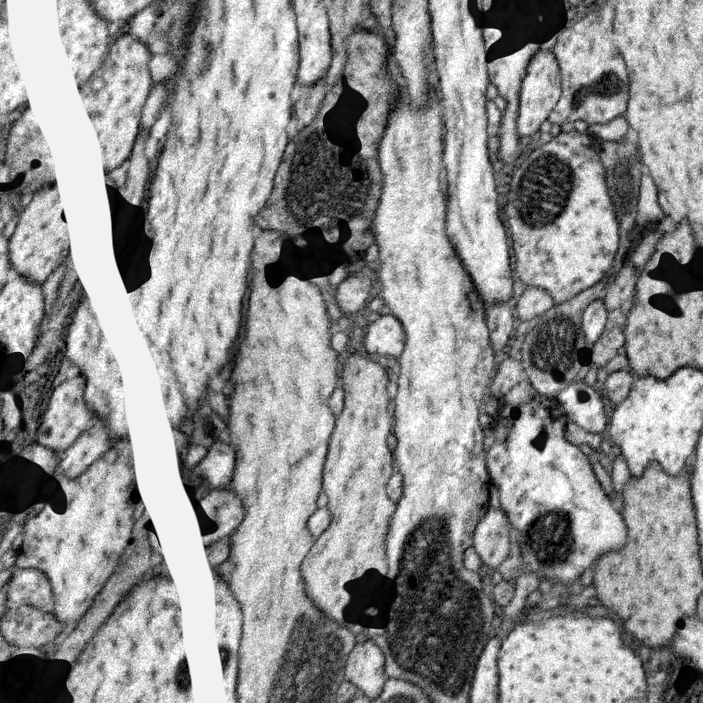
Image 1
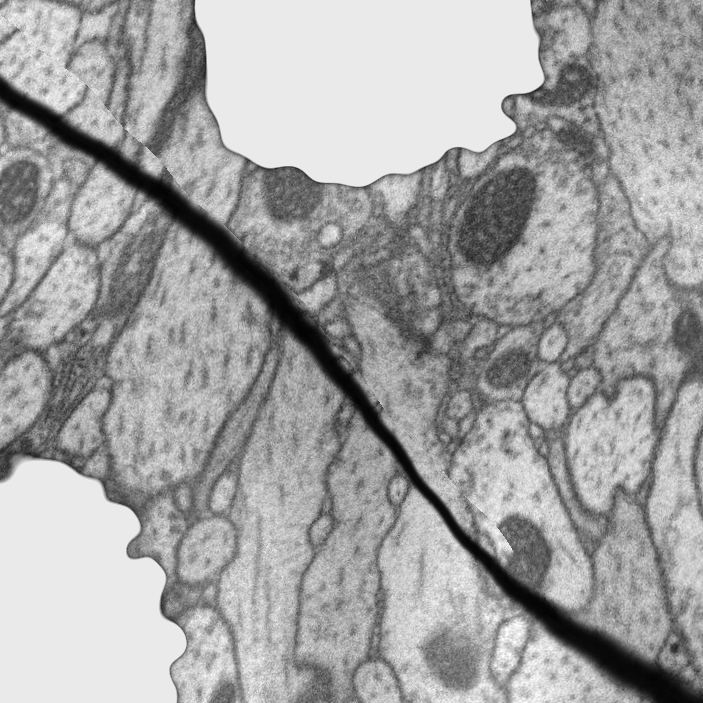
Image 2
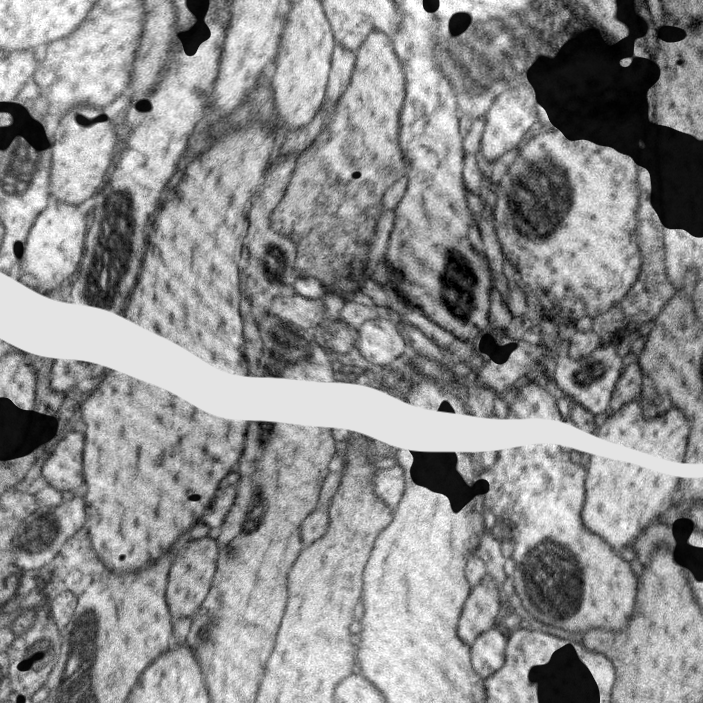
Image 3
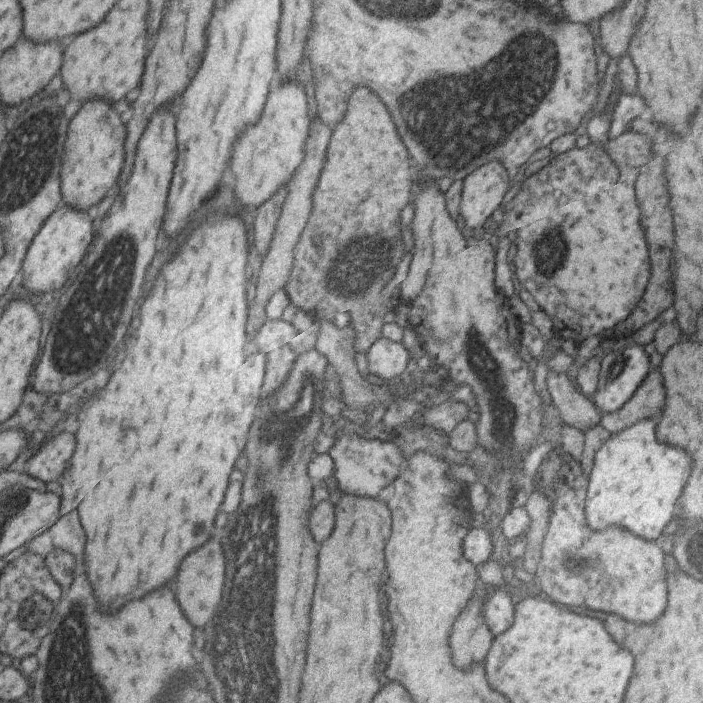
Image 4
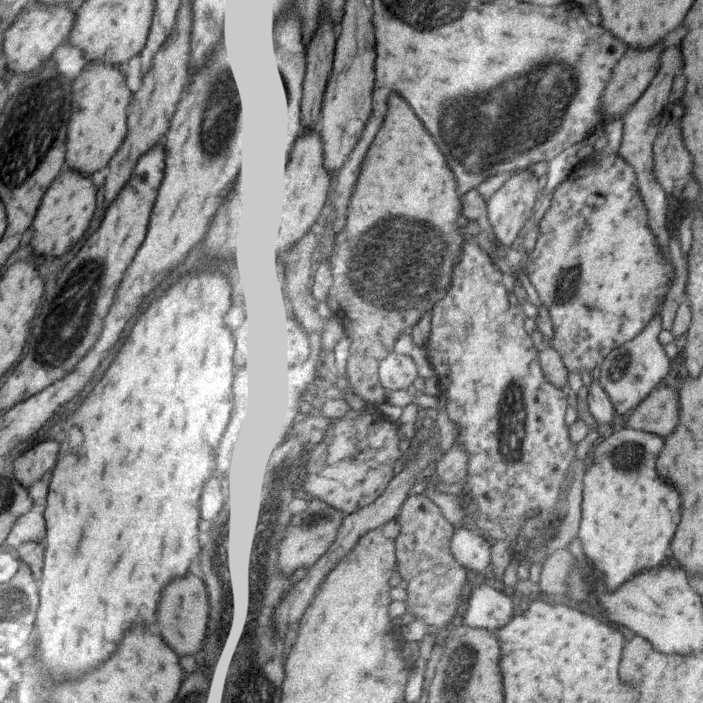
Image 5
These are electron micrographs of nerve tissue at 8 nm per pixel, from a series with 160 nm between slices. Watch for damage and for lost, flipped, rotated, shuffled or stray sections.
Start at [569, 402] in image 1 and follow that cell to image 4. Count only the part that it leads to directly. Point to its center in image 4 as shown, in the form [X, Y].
[619, 375]

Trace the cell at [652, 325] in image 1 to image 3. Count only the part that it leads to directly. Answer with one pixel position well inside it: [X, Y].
[702, 372]

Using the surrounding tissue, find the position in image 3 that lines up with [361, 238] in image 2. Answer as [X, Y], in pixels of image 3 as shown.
[391, 203]

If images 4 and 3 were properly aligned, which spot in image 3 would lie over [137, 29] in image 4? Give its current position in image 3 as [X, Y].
[143, 7]

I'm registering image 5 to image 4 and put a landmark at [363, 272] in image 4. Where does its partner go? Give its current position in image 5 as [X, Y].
[397, 266]

